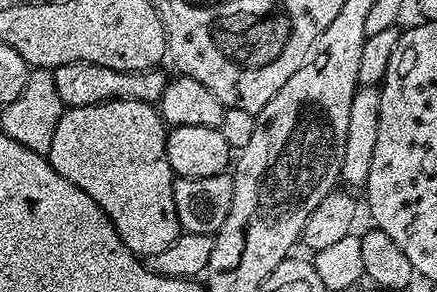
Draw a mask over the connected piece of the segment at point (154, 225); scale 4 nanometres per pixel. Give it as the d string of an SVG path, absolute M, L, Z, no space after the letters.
M103 101L90 107L65 108L58 119L58 127L54 127L54 143L50 143L50 151L46 154L54 171L58 171L58 175L62 175L62 179L70 179L70 183L74 183L74 187L86 191L86 195L90 195L90 199L94 199L94 203L98 203L98 207L112 220L112 225L118 231L122 243L126 243L129 251L141 259L150 259L154 255L158 255L158 251L166 251L166 247L170 247L170 243L174 243L174 239L182 232L180 220L174 211L174 191L172 190L174 174L166 159L167 138L166 122L160 116L155 104L147 101Z

